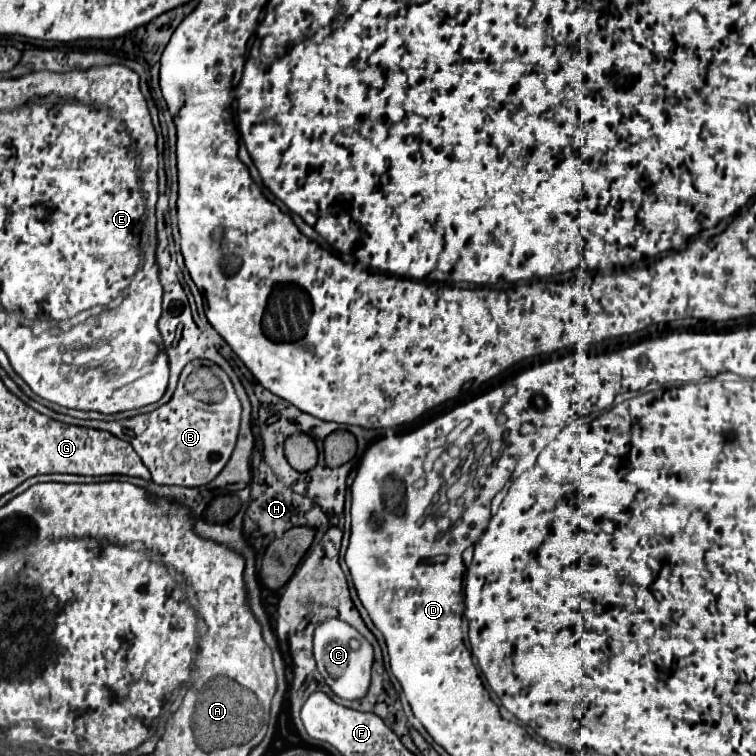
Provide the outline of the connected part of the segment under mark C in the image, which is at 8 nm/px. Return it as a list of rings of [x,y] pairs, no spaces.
[[[336,618],[324,620],[324,624],[320,624],[314,632],[314,658],[318,662],[320,674],[330,684],[334,694],[348,700],[360,700],[366,694],[370,686],[370,668],[374,662],[374,648],[360,632],[356,632],[356,628]]]

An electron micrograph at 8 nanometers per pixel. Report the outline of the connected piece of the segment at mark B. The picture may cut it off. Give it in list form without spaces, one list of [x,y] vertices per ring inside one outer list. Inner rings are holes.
[[[182,376],[170,402],[162,404],[154,412],[106,424],[94,420],[78,420],[76,424],[110,430],[120,440],[130,442],[138,452],[138,456],[142,458],[142,462],[146,464],[146,468],[150,470],[152,480],[156,484],[186,486],[186,488],[204,486],[220,474],[220,470],[226,466],[234,450],[242,408],[230,379],[224,379],[224,383],[220,384],[220,402],[196,400],[196,396],[188,392],[184,380],[186,378]]]

